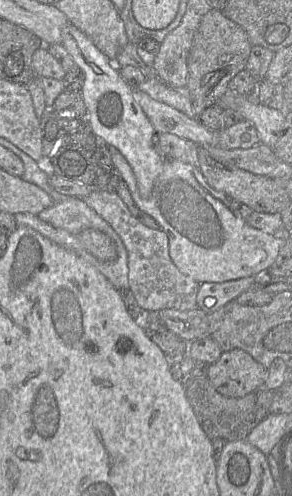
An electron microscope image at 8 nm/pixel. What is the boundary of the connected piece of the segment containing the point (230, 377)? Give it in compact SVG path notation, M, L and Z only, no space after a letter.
M232 349L222 352L220 358L210 364L207 378L214 389L229 398L242 398L247 394L264 387L268 369L257 362L250 354L242 349Z

